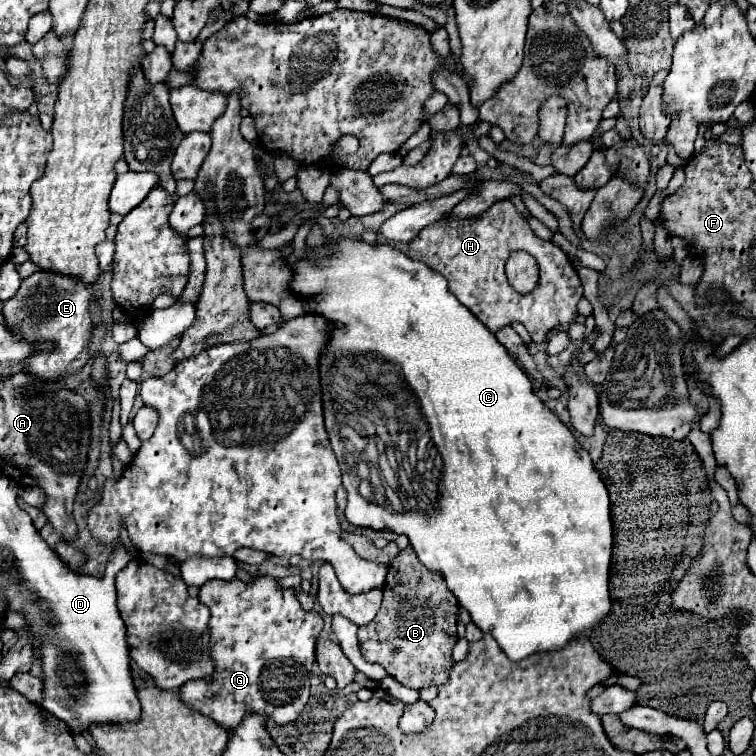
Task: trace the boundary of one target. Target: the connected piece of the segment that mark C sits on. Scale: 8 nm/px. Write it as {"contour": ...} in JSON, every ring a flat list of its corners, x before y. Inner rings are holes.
{"contour":[[326,239,318,249,306,247,306,257,294,263,296,275,292,289,302,299,308,299,308,311,322,315,332,327,332,335,320,355,320,385,324,405,324,425,330,437,332,451,342,469,342,485,348,495,346,519,354,527,368,527,378,531,394,531,406,535,420,563,430,571,440,571,448,589,464,607,472,621,484,631,496,637,500,649,510,661,520,661,538,651,558,651,580,633,594,627,610,613,608,573,612,557,612,519,608,491,594,469,594,463,584,451,570,429,536,397,532,381,522,367,508,355,508,351,450,291,446,279,394,249,388,243,364,243,362,239]]}

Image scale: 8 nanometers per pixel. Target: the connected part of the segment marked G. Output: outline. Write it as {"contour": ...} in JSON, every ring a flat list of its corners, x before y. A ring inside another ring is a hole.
{"contour":[[254,577,250,583,244,583,240,579,208,581,200,587,198,599,210,609,212,615,210,643,216,671,210,679,190,681,182,685,182,699,196,711,202,711,204,715,216,719,216,723,226,729,236,727,250,711,264,711,278,725,294,721,310,697,310,671,314,663,314,647,322,631,322,617,316,611,304,611,292,589,284,589,272,577]]}

